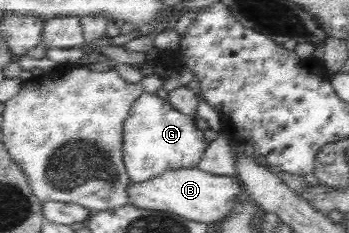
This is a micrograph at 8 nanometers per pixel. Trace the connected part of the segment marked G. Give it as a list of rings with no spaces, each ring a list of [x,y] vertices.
[[[146,89],[129,109],[122,137],[122,159],[130,184],[149,181],[167,170],[197,169],[209,147],[194,117],[181,114],[166,99]]]

